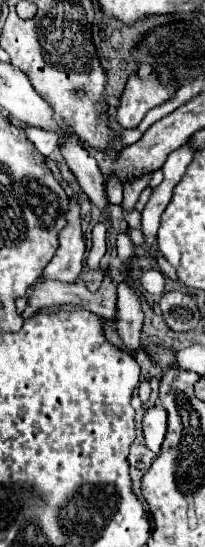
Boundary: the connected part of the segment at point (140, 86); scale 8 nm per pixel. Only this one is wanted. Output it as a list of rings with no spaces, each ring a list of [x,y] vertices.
[[[137,74],[131,76],[121,96],[121,104],[117,108],[119,124],[123,128],[135,128],[143,120],[145,112],[169,100],[175,88],[175,84],[161,84],[155,76],[149,76],[147,80],[141,80]]]

